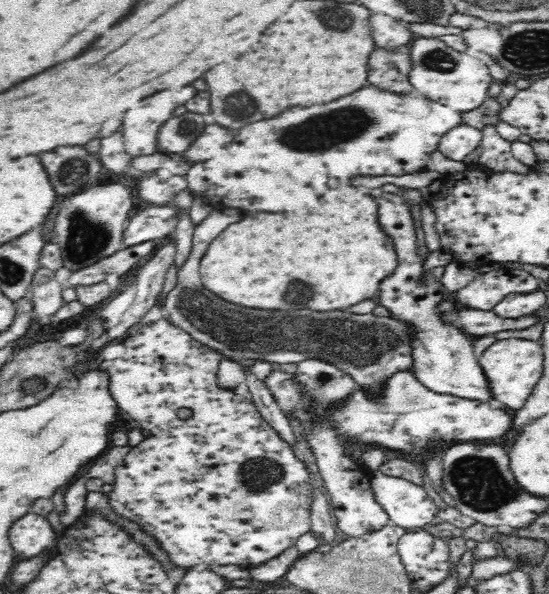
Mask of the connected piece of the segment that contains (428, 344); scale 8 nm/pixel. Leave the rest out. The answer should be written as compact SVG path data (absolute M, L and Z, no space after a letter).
M383 193L383 197L377 199L379 203L379 215L381 225L393 235L397 249L397 269L395 273L385 279L380 289L381 295L377 297L377 304L389 309L391 316L405 320L409 326L415 328L413 337L413 365L420 383L430 391L441 395L453 395L461 399L479 403L491 403L495 396L490 389L490 381L477 360L474 339L468 337L462 331L452 326L446 326L440 320L440 314L436 311L437 305L443 301L443 285L437 281L433 272L425 275L427 283L420 283L420 275L423 271L423 257L418 253L416 244L417 235L411 212L404 201L395 193Z

